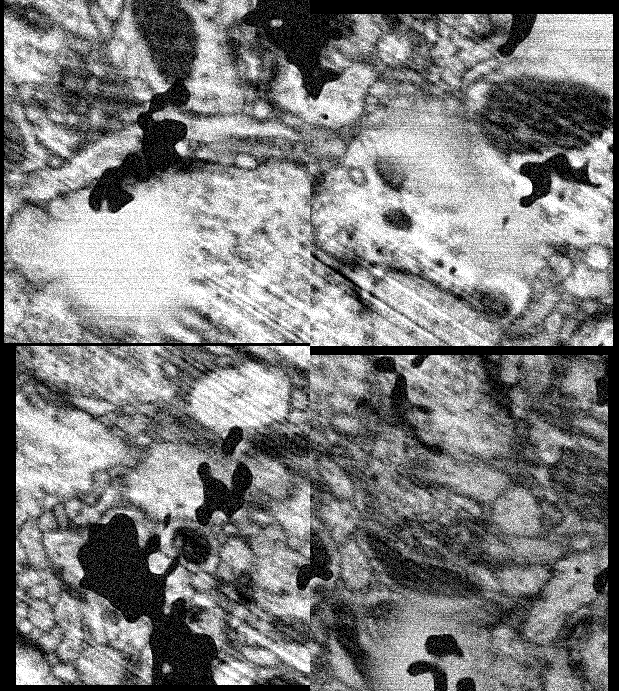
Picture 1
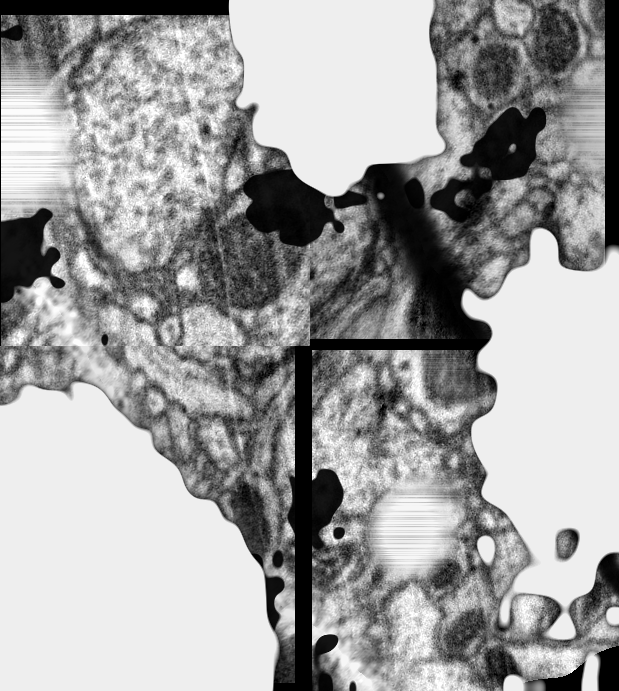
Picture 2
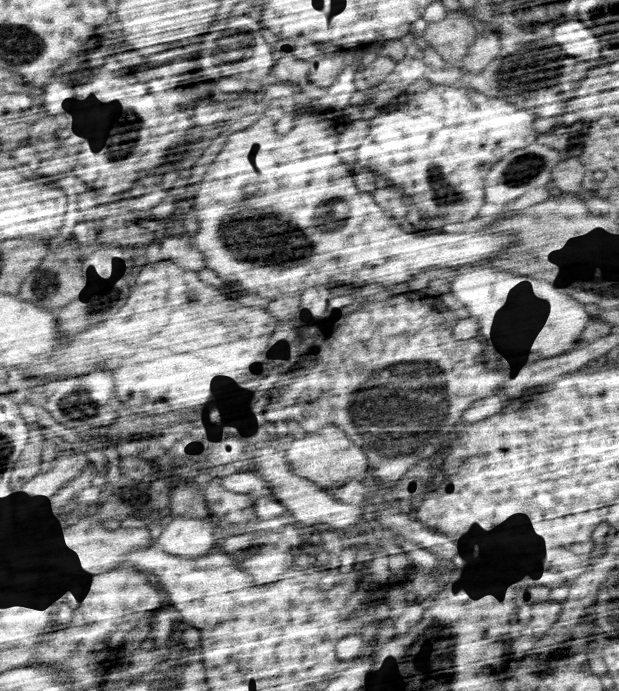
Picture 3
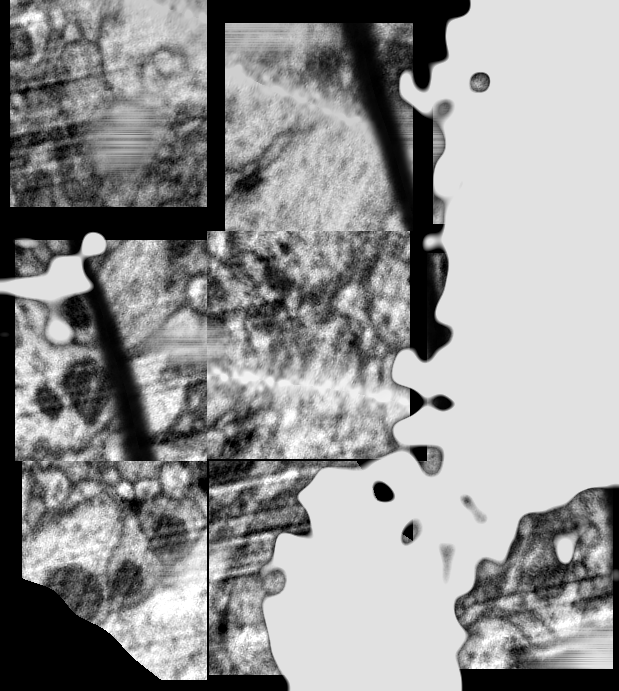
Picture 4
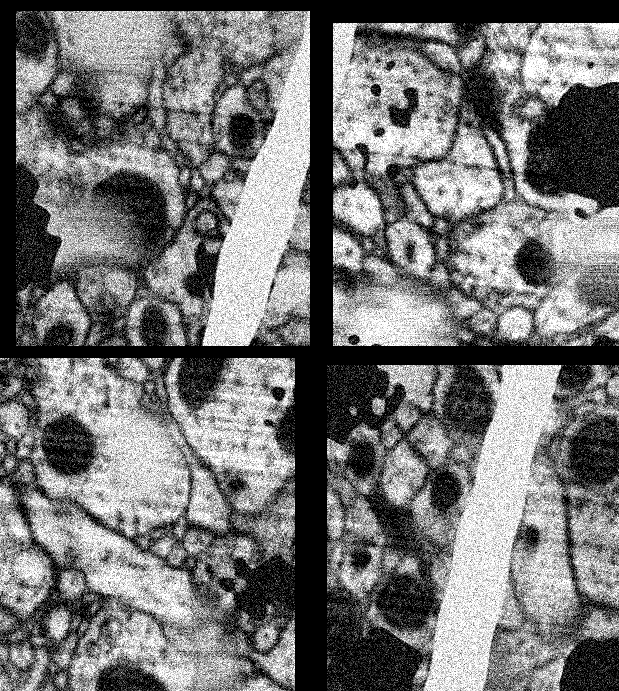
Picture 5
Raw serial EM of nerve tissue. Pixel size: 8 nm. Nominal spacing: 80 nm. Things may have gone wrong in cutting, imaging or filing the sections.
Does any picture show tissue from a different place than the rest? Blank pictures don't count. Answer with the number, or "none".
5

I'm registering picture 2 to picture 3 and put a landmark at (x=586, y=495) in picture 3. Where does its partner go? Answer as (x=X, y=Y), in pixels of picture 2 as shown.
(x=117, y=101)

